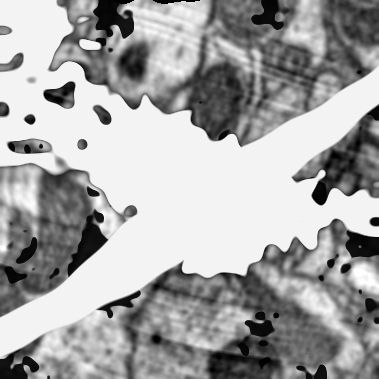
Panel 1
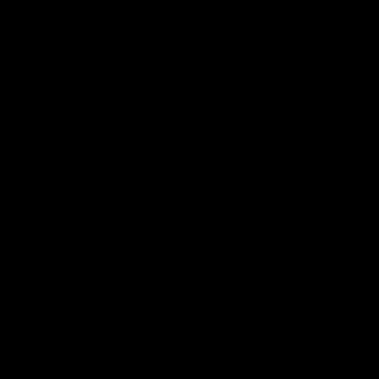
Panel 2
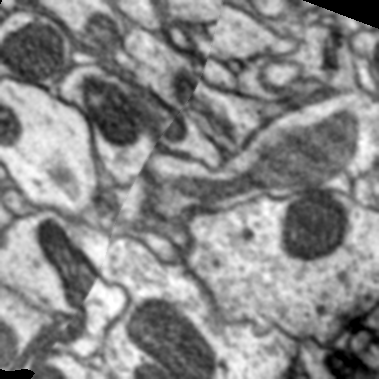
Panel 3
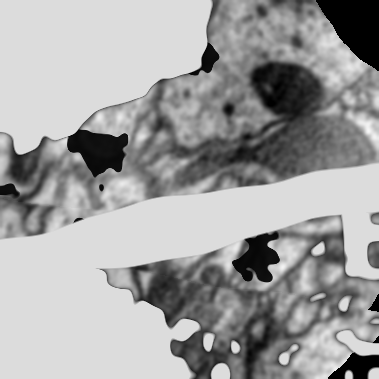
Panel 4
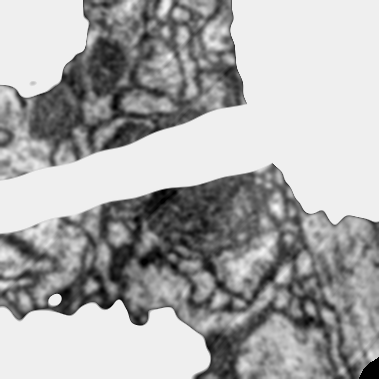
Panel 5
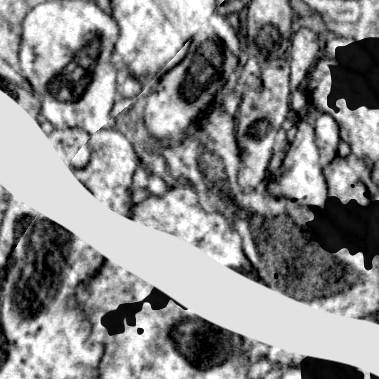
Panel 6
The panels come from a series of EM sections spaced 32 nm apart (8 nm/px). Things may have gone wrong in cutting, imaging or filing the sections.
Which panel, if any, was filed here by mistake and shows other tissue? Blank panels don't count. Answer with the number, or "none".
5

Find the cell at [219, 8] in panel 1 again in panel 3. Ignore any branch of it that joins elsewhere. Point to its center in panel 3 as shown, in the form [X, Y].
[34, 48]

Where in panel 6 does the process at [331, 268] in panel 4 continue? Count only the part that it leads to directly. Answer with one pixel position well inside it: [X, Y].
[358, 194]

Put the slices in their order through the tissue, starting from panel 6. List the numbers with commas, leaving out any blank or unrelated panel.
6, 4, 3, 1

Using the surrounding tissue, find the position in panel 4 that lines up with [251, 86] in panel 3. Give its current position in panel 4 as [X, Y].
[299, 276]

